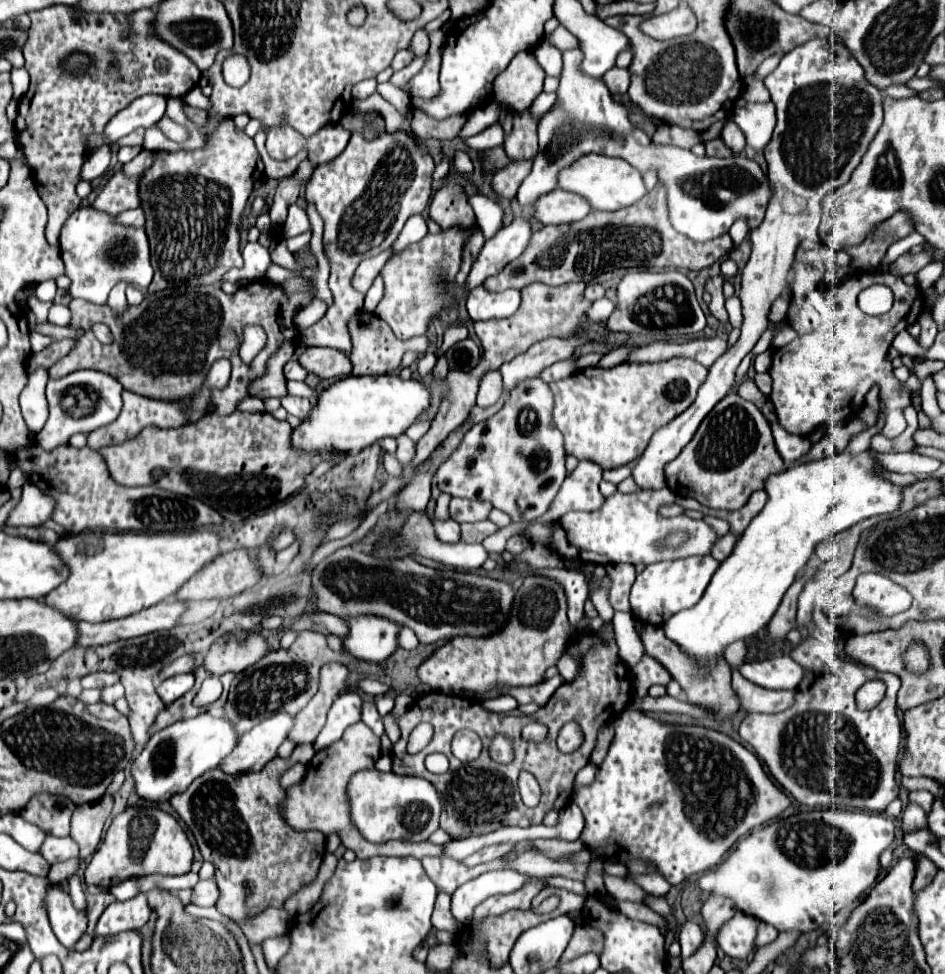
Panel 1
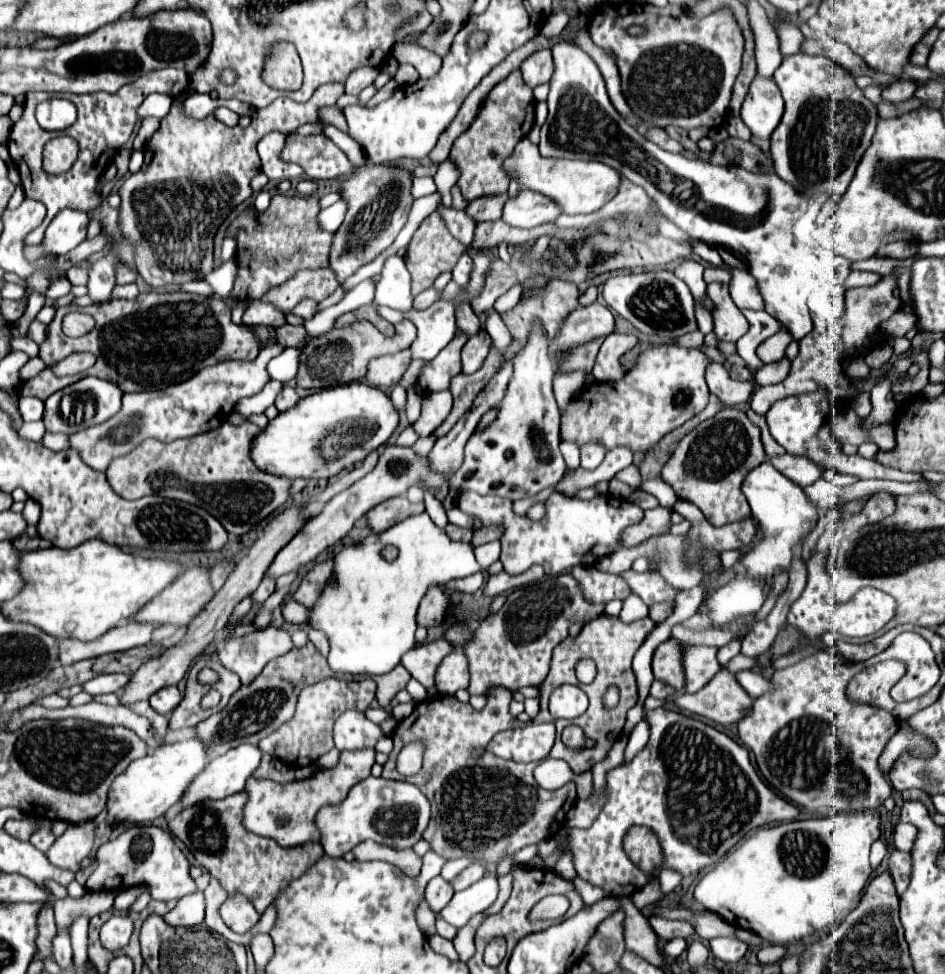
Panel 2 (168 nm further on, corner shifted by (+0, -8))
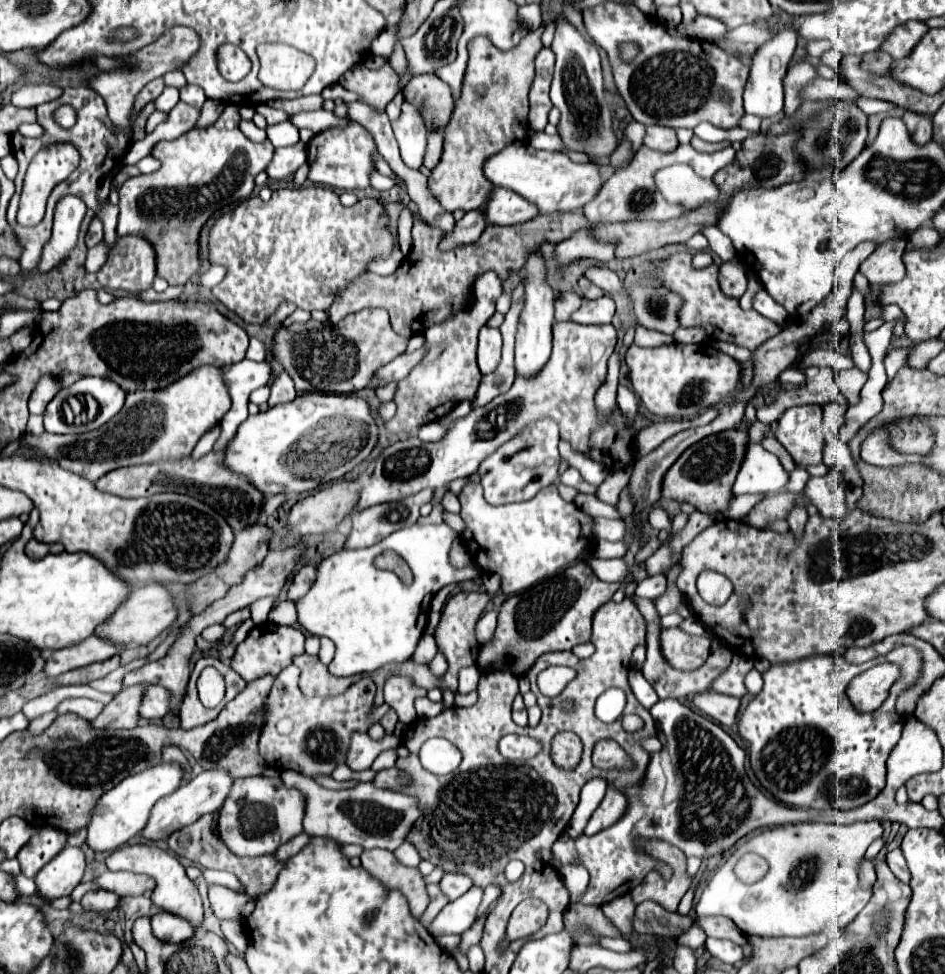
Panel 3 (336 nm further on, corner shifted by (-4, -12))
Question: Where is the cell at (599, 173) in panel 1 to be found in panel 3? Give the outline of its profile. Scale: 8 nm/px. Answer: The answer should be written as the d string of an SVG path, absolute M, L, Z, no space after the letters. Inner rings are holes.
M507 145L497 155L485 159L483 165L485 177L495 187L505 187L533 203L541 213L555 211L577 211L589 199L597 195L597 189L603 185L597 165L573 163L565 153L541 151L531 145Z

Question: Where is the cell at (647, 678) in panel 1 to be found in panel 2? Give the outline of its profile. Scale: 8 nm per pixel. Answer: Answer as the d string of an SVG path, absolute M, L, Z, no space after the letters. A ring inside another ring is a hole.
M669 639L655 649L651 667L655 679L671 685L675 691L683 689L685 679L681 673L681 649L677 649L677 641Z

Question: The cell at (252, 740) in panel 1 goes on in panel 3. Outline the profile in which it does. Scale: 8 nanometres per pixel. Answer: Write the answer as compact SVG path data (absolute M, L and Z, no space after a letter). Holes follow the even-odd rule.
M217 769L215 771L203 771L201 775L193 777L189 781L189 785L181 785L177 791L173 791L171 795L167 795L167 797L163 797L163 799L157 801L157 805L153 807L153 811L149 815L147 825L141 831L141 837L147 839L147 841L151 841L151 843L163 841L173 831L179 831L181 827L187 827L189 823L197 821L201 815L213 813L213 811L221 809L227 793L231 789L231 783L233 783L233 779L225 771L217 771Z

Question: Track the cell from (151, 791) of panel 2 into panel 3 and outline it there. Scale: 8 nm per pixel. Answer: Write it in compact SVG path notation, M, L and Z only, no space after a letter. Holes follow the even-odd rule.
M161 763L161 765L149 767L137 775L123 779L119 785L115 785L107 793L103 793L101 799L95 803L93 813L91 813L91 821L87 825L87 839L85 839L87 847L93 849L95 853L119 849L131 837L141 833L153 805L161 797L179 789L179 785L181 785L181 767L171 765L171 763Z

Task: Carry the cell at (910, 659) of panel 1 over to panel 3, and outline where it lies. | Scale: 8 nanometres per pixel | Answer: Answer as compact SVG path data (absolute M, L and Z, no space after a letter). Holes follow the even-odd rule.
M901 645L887 655L875 657L873 661L861 665L851 665L843 661L843 657L839 655L817 655L791 663L771 665L763 673L765 685L761 693L753 697L753 701L747 705L737 723L739 735L749 741L749 763L763 789L767 789L777 801L799 809L827 809L827 807L853 809L877 797L877 793L885 787L885 761L891 753L891 747L897 745L901 729L905 725L905 719L895 711L895 701L897 695L901 695L901 691L909 687L903 681L909 681L913 685L913 681L919 677L919 671L921 671L921 653L911 645ZM883 661L903 663L899 665L901 669L899 683L891 687L883 707L871 713L859 713L847 699L845 693L847 677L855 677L865 669Z

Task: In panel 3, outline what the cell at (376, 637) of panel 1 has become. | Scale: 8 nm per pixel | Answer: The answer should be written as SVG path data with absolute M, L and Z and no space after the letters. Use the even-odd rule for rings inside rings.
M415 523L413 527L395 531L393 535L385 537L381 543L377 543L369 549L341 549L341 551L333 553L331 557L325 557L317 565L317 579L313 581L313 587L295 605L297 605L299 625L307 633L317 635L317 637L329 637L335 643L337 653L329 665L329 671L333 675L347 677L347 675L355 675L355 673L375 671L389 661L405 661L415 653L415 647L417 647L417 643L425 631L427 619L429 619L429 605L431 605L433 595L445 585L459 583L459 581L471 581L473 577L481 575L481 571L475 567L475 563L469 563L463 569L451 567L449 549L453 543L453 535L455 535L453 529L449 529L449 525L445 525L445 523L441 523L441 525L417 525ZM387 549L405 557L407 565L411 567L411 571L415 575L415 581L411 587L403 585L395 573L381 571L381 569L373 567L371 561Z

